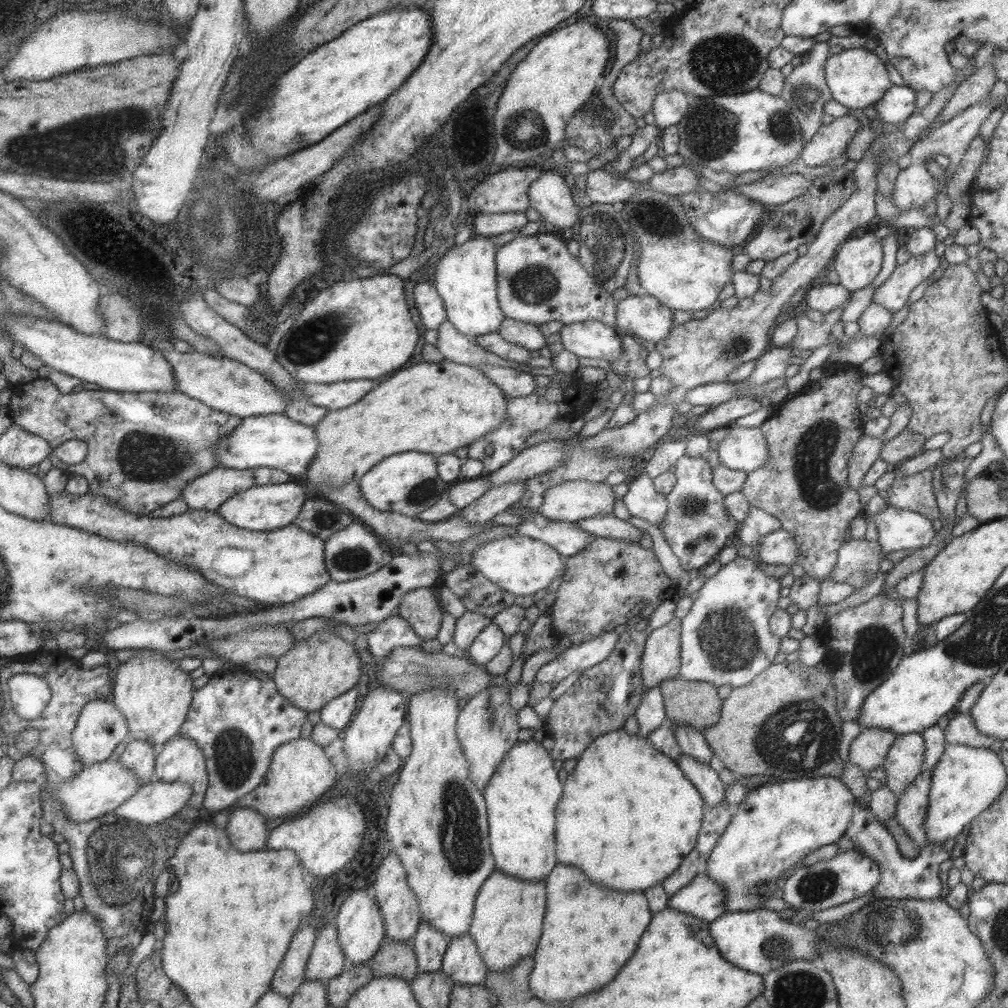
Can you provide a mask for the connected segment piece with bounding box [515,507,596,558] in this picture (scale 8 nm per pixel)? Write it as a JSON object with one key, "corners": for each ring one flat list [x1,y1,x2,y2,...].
{"corners":[[522,507,519,514,523,521,515,527,518,534,541,540,560,552,562,558,568,558,585,549,596,538,590,532,582,530,577,522,550,520,540,511,532,512]]}

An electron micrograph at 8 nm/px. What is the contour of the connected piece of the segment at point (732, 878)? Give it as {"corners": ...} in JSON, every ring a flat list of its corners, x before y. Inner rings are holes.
{"corners":[[834,776,766,783,750,790,703,862,703,872,725,892,727,912,758,910,767,898,781,898,781,876,811,852,845,836,854,803,855,796]]}

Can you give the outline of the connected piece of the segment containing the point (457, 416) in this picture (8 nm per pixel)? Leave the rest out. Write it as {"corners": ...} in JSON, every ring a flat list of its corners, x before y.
{"corners":[[423,360,419,362,414,361,414,366,410,366,410,368,406,368,406,370,400,370,400,372,396,372,394,376,384,378,382,384,377,386,372,392,368,392,360,402,356,402,356,404,352,404,352,406,347,406,344,410,329,410,327,415,314,426,315,437,318,439,319,445,315,457,307,468,308,482,314,484,315,488,316,484,329,484,329,486,333,486,334,488,342,488,346,482,355,479,359,481,375,464,378,464,391,454,416,451,437,456,446,453,454,453,456,449,468,446,471,442,478,440,487,432,490,432,490,430,499,427,499,424,504,420,506,414,507,398,508,396,500,390,500,387,496,386,478,367,456,364,456,362,446,360,436,362,436,364,430,364,430,362,424,362]]}

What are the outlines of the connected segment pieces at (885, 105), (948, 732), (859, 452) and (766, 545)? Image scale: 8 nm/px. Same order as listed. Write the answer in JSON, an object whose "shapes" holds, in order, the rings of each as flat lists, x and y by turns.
{"shapes":[[[893,85,884,98,872,105,873,109,878,112,877,120,881,123,901,124,914,114,916,108,916,91,909,86]],[[954,712,945,728,945,743,968,747,989,748,995,738,982,734,969,714]],[[865,433,860,435,847,466,849,470,847,481,852,488,856,490,863,488,863,476,869,471,872,463,880,459,883,443,882,438,874,438]],[[782,528,765,534,756,546,757,560,768,565,785,565,790,567,798,560,798,547,794,537]]]}

